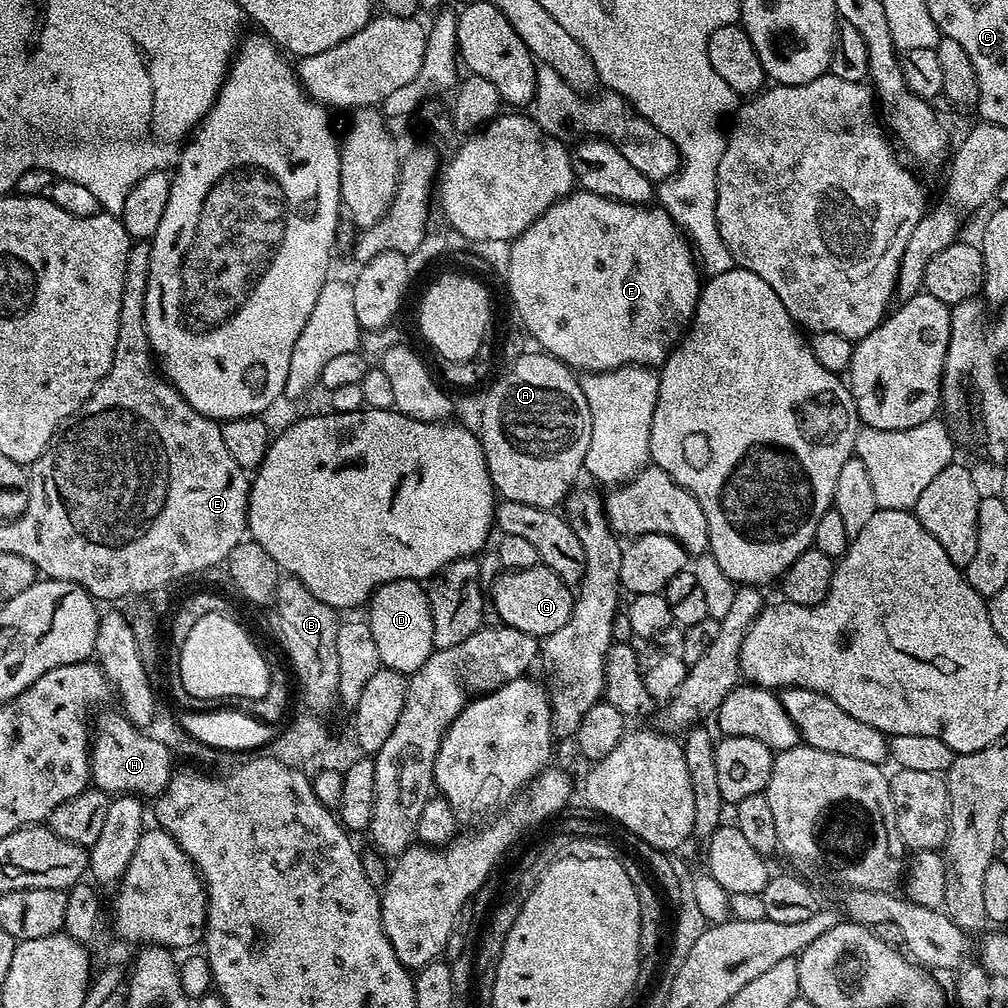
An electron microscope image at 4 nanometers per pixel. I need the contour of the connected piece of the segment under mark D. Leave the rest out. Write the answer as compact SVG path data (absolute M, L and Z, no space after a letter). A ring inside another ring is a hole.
M395 580L381 584L372 593L366 611L381 665L405 674L417 672L434 650L434 622L425 585L418 580Z

